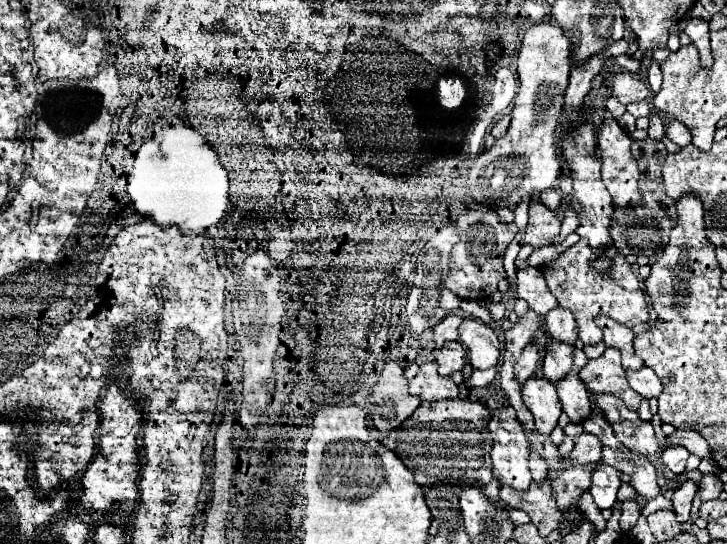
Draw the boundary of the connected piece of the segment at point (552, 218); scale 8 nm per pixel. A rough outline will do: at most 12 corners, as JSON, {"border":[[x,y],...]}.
{"border":[[530,201],[530,221],[520,245],[552,245],[560,219]]}

